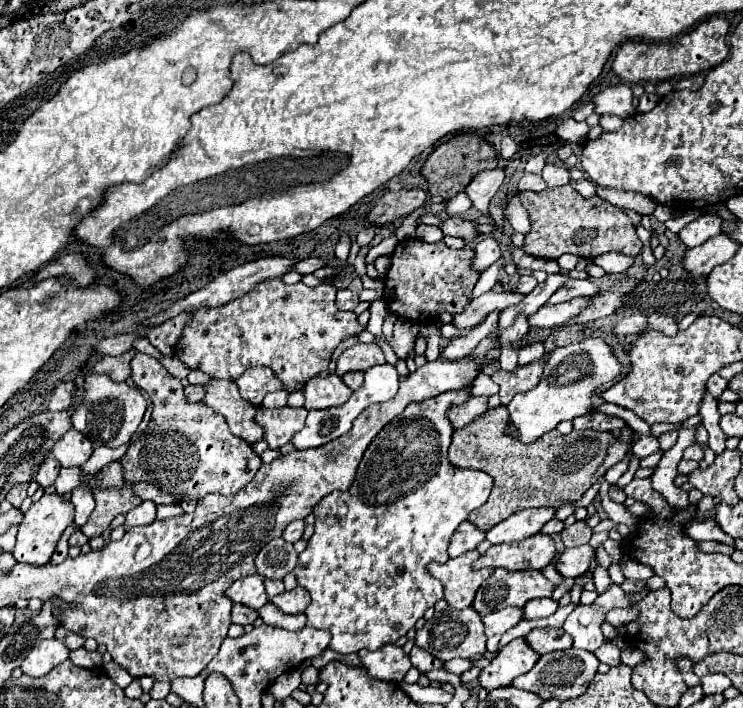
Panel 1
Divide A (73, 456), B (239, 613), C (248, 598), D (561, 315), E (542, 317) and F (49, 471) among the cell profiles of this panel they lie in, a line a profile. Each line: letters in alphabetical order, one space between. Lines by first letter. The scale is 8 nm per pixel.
A
B
C
D E
F

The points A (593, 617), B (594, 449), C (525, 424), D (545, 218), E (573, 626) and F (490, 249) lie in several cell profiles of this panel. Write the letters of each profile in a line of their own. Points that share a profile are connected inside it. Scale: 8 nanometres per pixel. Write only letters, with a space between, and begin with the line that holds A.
A E
B
C
D
F

